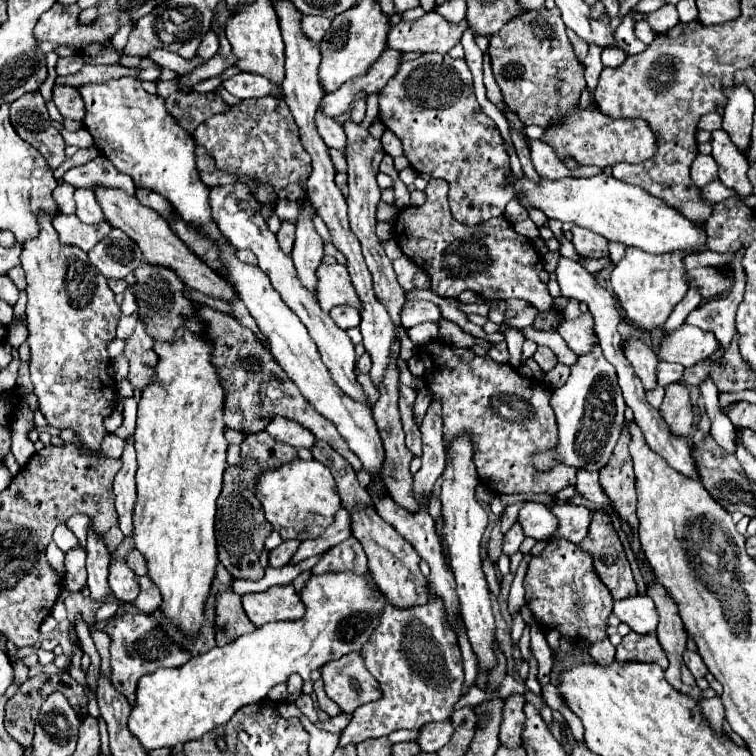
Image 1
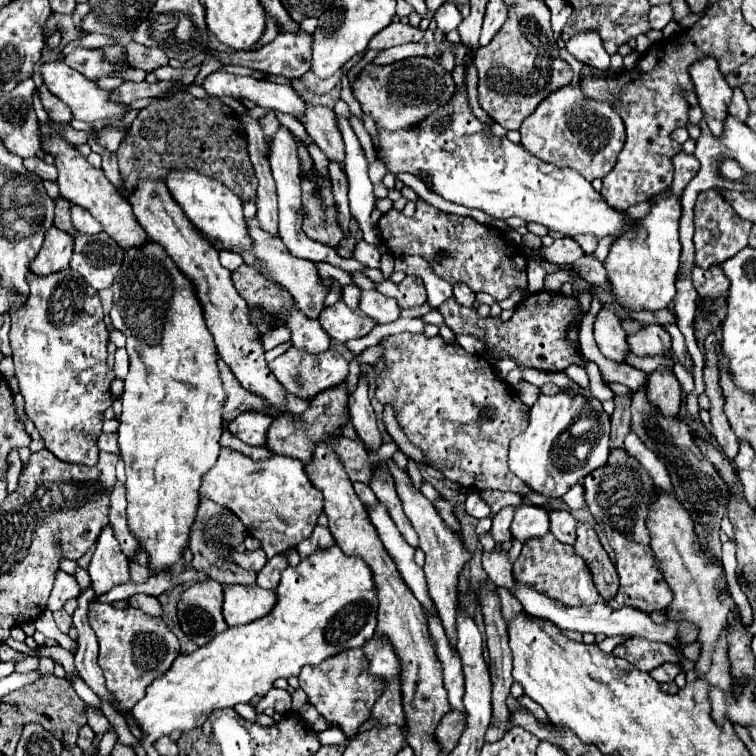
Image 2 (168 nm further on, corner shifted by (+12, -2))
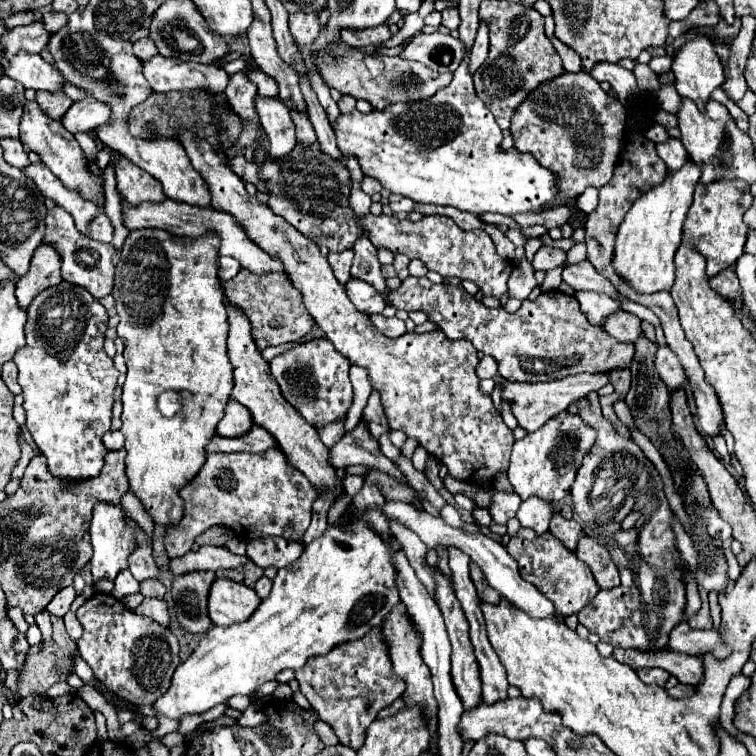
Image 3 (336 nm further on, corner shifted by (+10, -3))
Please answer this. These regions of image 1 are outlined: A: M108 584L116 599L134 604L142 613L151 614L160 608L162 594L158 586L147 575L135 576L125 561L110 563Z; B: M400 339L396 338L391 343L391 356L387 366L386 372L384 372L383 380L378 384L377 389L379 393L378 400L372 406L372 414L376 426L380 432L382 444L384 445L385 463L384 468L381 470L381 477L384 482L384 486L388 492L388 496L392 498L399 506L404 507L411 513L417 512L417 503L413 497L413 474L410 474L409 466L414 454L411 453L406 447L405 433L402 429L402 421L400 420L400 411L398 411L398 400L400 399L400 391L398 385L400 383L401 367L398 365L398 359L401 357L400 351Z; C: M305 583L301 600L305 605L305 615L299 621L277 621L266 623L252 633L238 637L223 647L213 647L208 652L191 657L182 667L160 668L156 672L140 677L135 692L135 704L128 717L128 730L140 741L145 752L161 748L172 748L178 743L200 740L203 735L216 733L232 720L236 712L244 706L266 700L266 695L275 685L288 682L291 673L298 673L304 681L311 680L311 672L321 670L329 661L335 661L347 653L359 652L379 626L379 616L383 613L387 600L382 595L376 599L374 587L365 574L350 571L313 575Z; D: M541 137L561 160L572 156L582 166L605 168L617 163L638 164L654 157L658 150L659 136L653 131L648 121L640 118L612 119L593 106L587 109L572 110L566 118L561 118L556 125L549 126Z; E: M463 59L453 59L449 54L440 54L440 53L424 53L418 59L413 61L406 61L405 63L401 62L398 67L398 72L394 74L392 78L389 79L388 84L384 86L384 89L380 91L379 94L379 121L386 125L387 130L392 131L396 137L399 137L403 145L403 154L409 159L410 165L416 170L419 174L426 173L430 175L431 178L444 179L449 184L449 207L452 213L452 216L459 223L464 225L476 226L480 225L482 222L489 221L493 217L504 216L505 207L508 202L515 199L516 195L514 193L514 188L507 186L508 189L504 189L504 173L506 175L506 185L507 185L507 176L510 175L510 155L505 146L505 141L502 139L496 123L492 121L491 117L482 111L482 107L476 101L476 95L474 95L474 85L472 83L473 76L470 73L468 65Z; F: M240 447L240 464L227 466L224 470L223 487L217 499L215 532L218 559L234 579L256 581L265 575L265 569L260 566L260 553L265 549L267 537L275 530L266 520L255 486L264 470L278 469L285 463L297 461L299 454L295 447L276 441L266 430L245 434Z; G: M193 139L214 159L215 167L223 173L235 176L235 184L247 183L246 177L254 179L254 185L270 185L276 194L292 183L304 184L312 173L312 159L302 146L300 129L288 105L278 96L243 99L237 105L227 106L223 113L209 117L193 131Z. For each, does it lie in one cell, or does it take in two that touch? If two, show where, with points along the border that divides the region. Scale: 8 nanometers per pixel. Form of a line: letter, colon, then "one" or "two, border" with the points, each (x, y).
A: two, border (135, 576), (134, 580), (138, 586), (138, 594), (133, 603)
B: one
C: one
D: one
E: one
F: one
G: one

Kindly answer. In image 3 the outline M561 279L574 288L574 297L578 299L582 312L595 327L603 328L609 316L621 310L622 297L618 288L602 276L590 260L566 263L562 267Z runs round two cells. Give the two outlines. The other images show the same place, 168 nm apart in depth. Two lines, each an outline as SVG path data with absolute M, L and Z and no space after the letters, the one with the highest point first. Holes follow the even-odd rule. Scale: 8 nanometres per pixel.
M584 259L578 263L566 263L562 267L561 279L575 291L604 293L611 296L613 300L622 300L618 288L606 276L602 276L590 260Z
M576 291L574 297L578 299L586 319L595 327L603 328L609 316L621 310L620 301L613 300L604 293Z

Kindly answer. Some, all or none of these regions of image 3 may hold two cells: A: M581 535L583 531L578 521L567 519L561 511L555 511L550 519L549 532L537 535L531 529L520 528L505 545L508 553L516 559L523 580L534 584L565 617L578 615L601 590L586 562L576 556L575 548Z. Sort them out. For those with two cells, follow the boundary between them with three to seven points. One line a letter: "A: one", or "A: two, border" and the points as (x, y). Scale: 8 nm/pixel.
A: two, border (549, 532), (562, 542), (574, 551)

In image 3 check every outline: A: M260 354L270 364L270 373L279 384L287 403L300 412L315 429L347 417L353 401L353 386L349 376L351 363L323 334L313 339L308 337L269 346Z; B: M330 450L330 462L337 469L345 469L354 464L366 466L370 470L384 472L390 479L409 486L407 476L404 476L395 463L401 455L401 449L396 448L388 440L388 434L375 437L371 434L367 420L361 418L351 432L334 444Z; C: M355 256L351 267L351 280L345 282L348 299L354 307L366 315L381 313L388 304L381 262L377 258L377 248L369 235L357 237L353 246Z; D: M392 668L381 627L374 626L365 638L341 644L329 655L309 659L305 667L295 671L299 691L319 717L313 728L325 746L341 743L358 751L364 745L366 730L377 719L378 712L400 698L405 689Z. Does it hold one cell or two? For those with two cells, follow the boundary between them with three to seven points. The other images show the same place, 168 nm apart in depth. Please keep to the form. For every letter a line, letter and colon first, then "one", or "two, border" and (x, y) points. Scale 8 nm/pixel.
A: two, border (305, 339), (291, 349), (279, 353), (268, 362)
B: two, border (377, 437), (379, 449), (394, 461)
C: two, border (352, 278), (361, 278), (371, 283), (386, 299)
D: two, border (319, 717), (331, 728), (339, 742)

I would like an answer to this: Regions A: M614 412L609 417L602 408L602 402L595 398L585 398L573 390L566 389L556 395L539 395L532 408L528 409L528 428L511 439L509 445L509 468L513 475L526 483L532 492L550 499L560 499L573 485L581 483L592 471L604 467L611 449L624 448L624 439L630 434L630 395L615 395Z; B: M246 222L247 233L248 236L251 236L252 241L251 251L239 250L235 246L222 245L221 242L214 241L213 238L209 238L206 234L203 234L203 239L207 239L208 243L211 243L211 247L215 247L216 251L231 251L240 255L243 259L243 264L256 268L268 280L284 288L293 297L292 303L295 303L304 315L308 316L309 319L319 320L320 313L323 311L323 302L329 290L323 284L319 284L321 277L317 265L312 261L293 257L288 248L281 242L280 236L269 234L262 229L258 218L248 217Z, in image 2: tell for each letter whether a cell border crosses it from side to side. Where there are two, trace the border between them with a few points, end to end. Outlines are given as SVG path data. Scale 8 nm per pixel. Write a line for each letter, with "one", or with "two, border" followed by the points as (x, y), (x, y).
A: two, border (611, 417), (608, 434), (608, 443), (611, 448)
B: one

